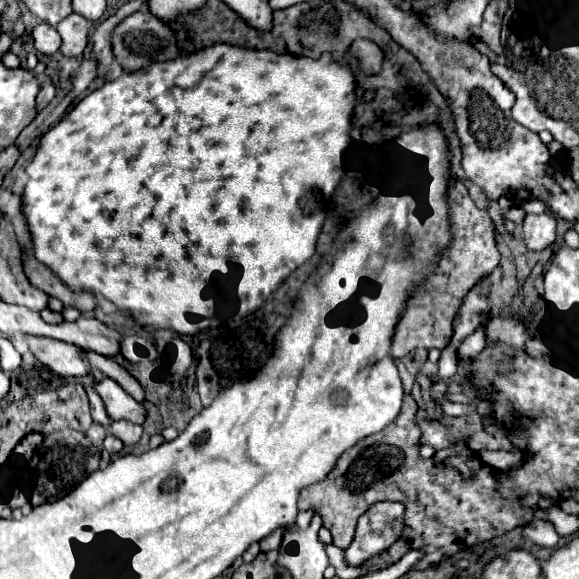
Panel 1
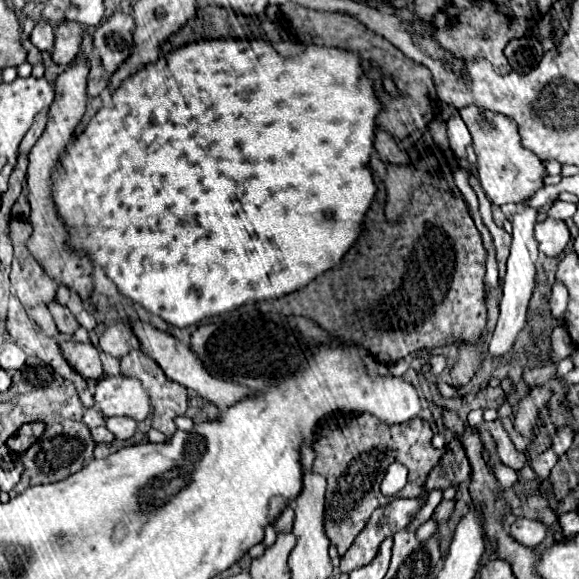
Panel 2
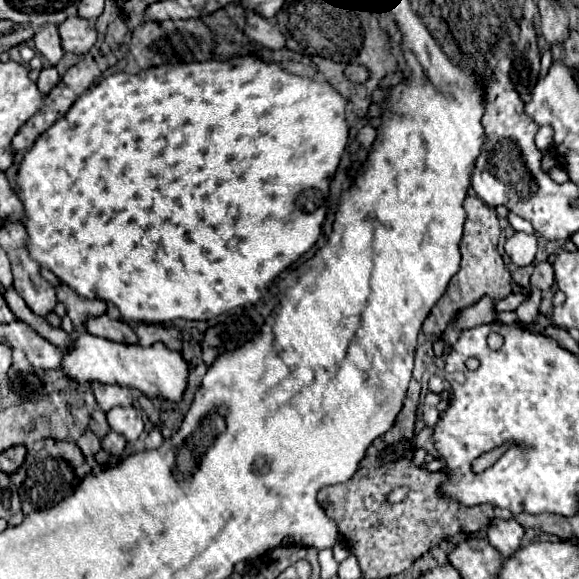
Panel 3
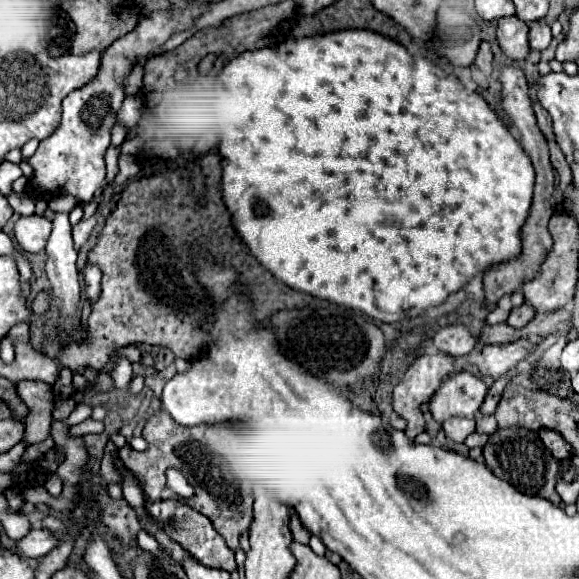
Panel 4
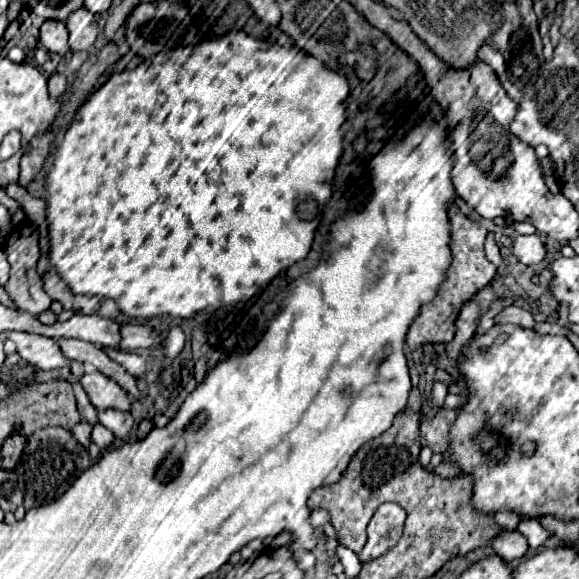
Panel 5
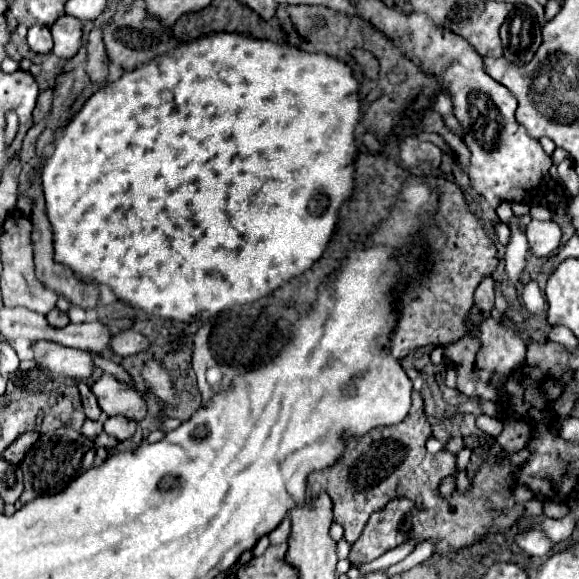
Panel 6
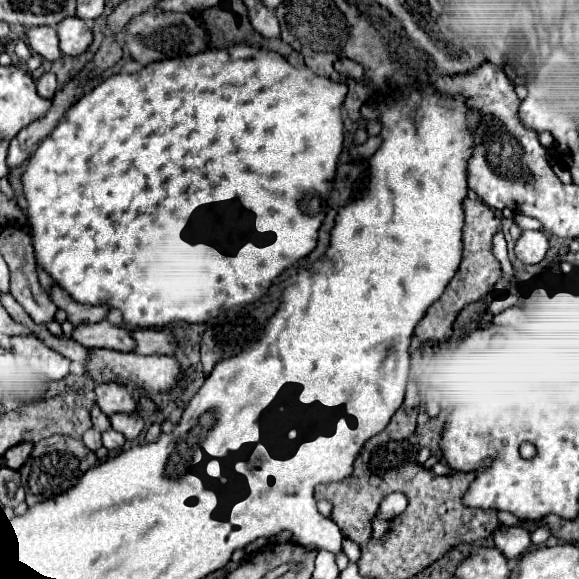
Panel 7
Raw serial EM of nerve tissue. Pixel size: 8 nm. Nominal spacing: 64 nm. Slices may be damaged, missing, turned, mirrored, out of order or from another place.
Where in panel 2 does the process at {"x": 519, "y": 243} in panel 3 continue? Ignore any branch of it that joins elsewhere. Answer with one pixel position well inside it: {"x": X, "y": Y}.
{"x": 552, "y": 233}

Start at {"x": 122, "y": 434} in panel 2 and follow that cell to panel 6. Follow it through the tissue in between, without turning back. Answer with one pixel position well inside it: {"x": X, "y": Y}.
{"x": 122, "y": 429}

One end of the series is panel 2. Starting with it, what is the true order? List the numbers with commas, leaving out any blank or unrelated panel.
2, 4, 6, 1, 5, 7, 3

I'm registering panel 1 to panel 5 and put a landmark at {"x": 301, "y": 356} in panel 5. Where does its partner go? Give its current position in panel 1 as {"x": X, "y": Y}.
{"x": 298, "y": 365}

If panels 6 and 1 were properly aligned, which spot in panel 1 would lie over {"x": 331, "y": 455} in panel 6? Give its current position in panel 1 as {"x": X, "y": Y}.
{"x": 319, "y": 464}

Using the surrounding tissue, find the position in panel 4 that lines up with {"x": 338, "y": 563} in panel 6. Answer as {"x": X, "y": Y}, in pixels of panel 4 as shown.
{"x": 240, "y": 563}

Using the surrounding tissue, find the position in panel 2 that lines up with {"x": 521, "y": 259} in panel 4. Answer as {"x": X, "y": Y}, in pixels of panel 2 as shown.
{"x": 59, "y": 261}

